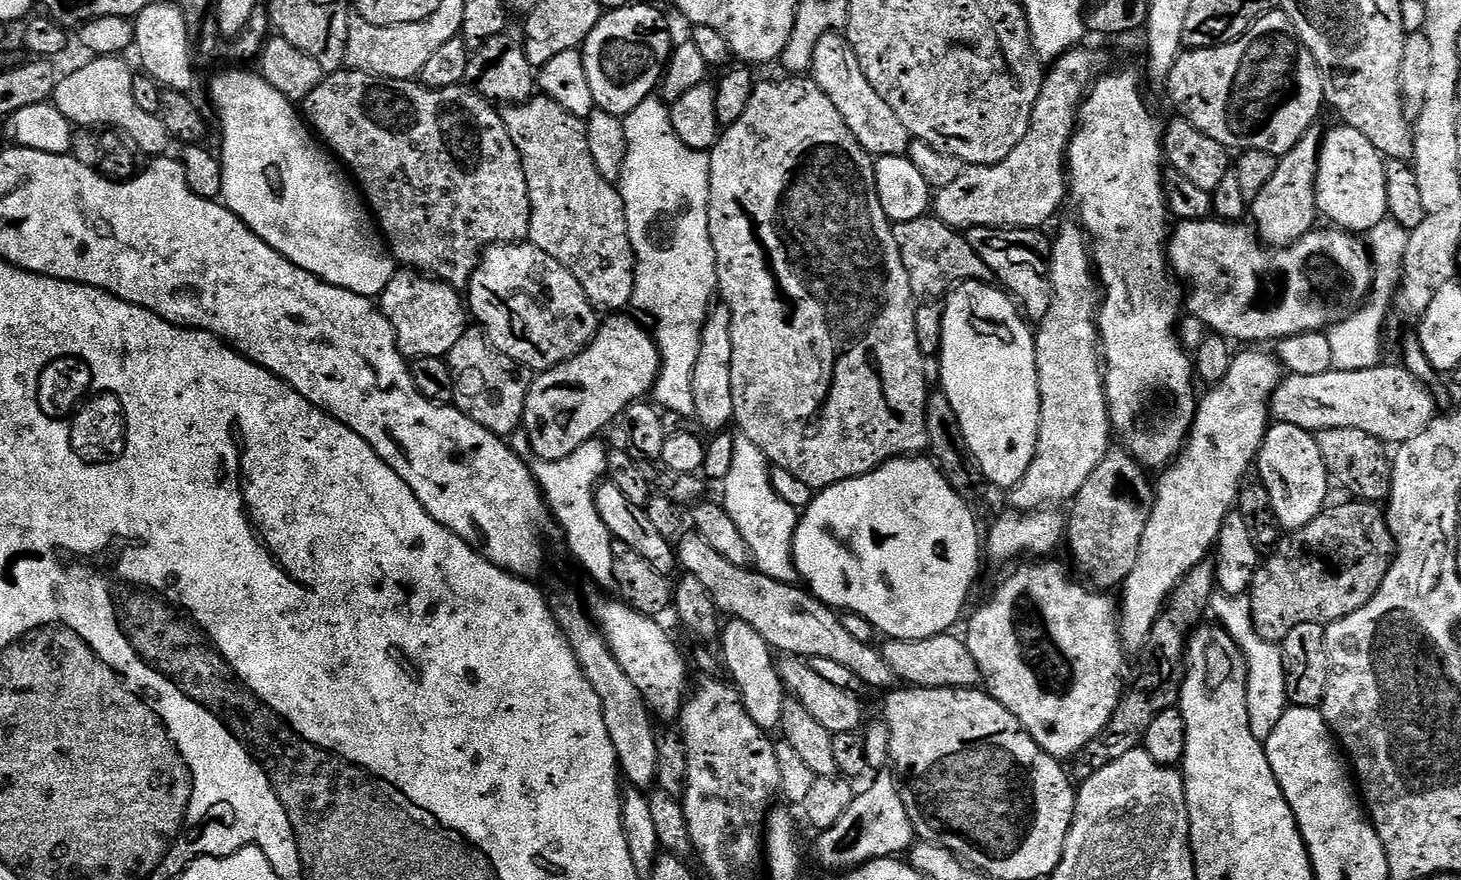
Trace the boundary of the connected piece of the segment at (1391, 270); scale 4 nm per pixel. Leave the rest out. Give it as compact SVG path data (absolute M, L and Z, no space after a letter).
M1385 217L1377 227L1366 234L1369 255L1376 263L1376 279L1368 296L1368 303L1353 311L1348 317L1332 326L1327 333L1330 342L1332 365L1337 371L1374 368L1379 365L1382 348L1382 328L1386 316L1391 313L1395 293L1402 285L1404 260L1408 249L1409 229L1404 228L1392 217Z

